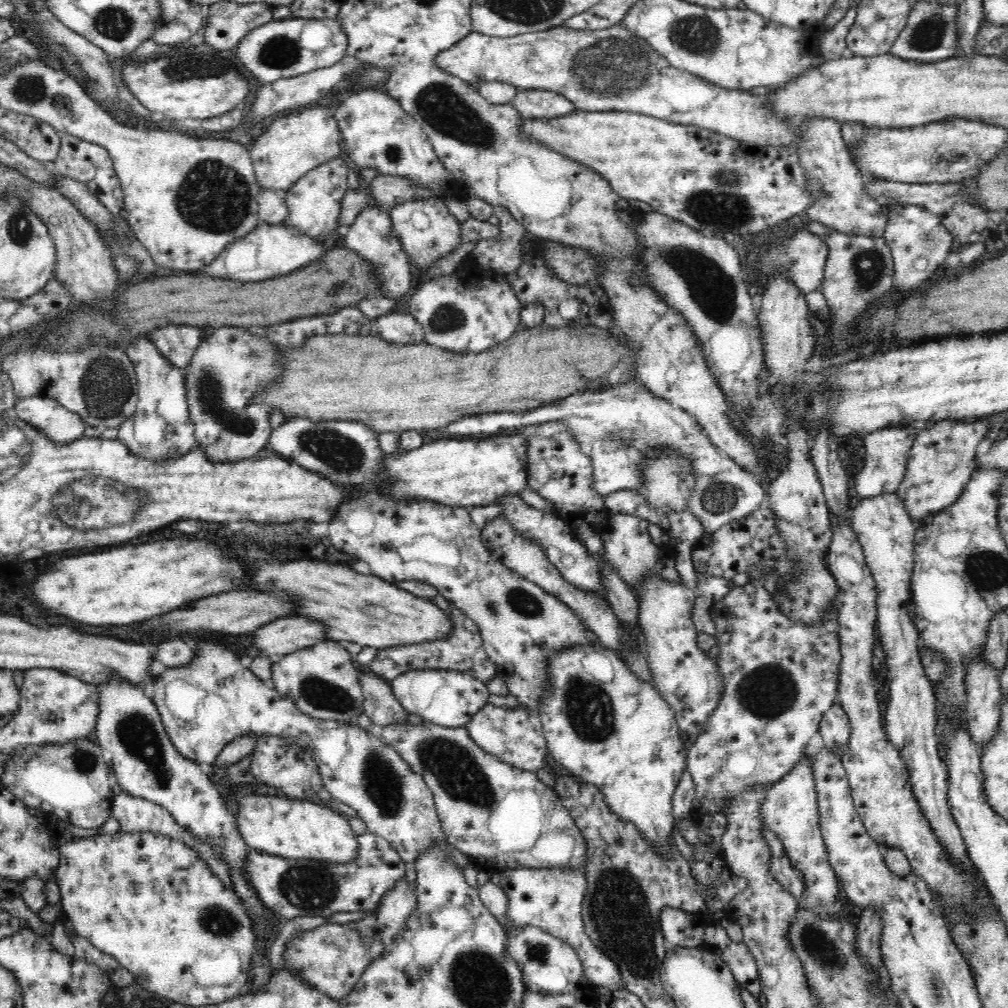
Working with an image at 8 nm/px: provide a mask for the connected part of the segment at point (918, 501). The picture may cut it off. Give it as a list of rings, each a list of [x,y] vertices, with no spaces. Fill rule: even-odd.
[[[944,419],[919,430],[907,461],[905,478],[900,484],[898,498],[908,510],[914,527],[922,524],[927,514],[940,512],[962,496],[970,482],[975,466],[976,448],[986,438],[990,426],[988,421],[959,422]]]

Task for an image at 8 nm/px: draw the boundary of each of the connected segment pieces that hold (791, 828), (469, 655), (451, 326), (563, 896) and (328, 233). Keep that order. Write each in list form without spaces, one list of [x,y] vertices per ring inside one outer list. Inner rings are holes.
[[[804,754],[788,774],[769,787],[760,810],[765,828],[778,835],[786,849],[786,854],[790,857],[790,862],[804,877],[806,888],[802,898],[798,900],[798,906],[814,911],[820,917],[838,919],[841,918],[839,914],[842,911],[842,901],[838,895],[840,886],[822,836],[816,794],[814,767],[810,757]]]
[[[440,594],[436,597],[430,597],[429,601],[433,602],[440,610],[443,610],[450,617],[450,620],[453,622],[452,632],[445,639],[432,642],[426,641],[377,649],[376,658],[368,665],[371,672],[387,681],[394,680],[394,678],[398,678],[398,675],[416,669],[450,669],[460,671],[469,673],[474,678],[485,683],[496,678],[496,665],[486,654],[478,625],[476,625],[470,617],[467,617],[464,611],[457,609],[452,602],[442,597]]]
[[[470,258],[452,274],[418,284],[407,304],[409,313],[425,330],[425,342],[456,354],[482,352],[508,340],[520,330],[523,306],[503,272],[481,268]]]
[[[520,868],[493,871],[491,881],[500,886],[508,897],[508,910],[502,916],[505,926],[522,928],[532,926],[552,934],[566,942],[579,956],[585,978],[590,985],[606,987],[610,991],[623,990],[626,981],[622,979],[614,960],[592,943],[585,931],[582,918],[582,900],[586,894],[586,875],[575,868]]]
[[[344,156],[332,158],[314,170],[310,170],[308,174],[299,178],[298,182],[294,182],[294,186],[290,186],[285,192],[288,207],[288,218],[285,224],[295,227],[314,239],[322,241],[332,237],[336,242],[344,232],[337,224],[341,204],[348,190],[346,178],[348,178],[350,165]]]

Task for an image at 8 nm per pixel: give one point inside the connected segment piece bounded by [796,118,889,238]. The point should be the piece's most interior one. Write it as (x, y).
(841, 202)

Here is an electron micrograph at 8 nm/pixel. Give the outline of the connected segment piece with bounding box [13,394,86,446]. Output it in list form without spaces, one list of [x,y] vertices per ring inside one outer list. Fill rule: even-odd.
[[[36,394],[30,398],[17,400],[13,411],[20,420],[27,422],[36,430],[41,430],[58,446],[74,442],[84,436],[86,426],[84,419],[64,408],[47,394]]]

